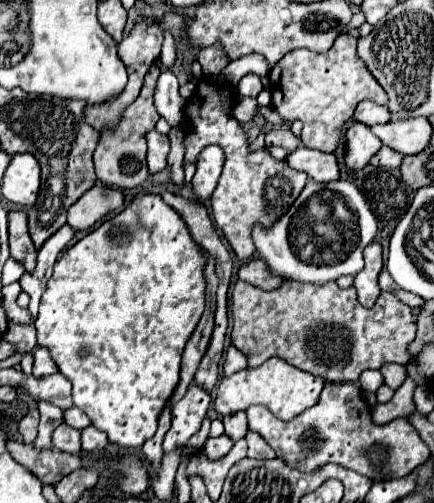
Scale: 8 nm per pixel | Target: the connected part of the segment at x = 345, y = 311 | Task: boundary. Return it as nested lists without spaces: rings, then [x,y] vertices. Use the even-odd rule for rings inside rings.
[[[237,280],[231,294],[231,316],[233,346],[249,354],[249,366],[279,356],[327,382],[357,382],[363,370],[377,370],[385,362],[407,364],[411,360],[407,346],[415,338],[411,308],[401,304],[397,296],[381,292],[373,308],[363,308],[355,288],[341,290],[335,282],[313,286],[285,280],[279,288],[265,292]],[[321,332],[325,332],[325,344],[309,344]]]

